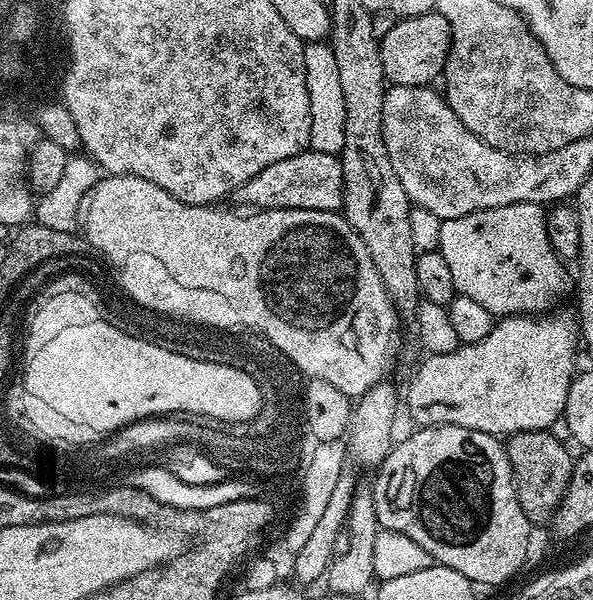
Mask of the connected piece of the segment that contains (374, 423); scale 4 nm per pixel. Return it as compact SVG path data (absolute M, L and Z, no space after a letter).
M388 382L375 384L364 396L358 397L351 413L351 426L345 433L346 457L350 462L350 468L345 468L340 474L340 478L335 485L335 489L325 507L325 511L318 521L313 534L310 535L303 548L294 553L293 570L296 578L303 584L309 584L324 577L327 568L334 557L335 544L340 543L342 534L346 529L347 518L349 516L352 500L355 496L359 481L351 471L359 468L376 471L383 464L385 458L391 452L395 444L395 411L401 408L401 396L395 393L395 388Z

